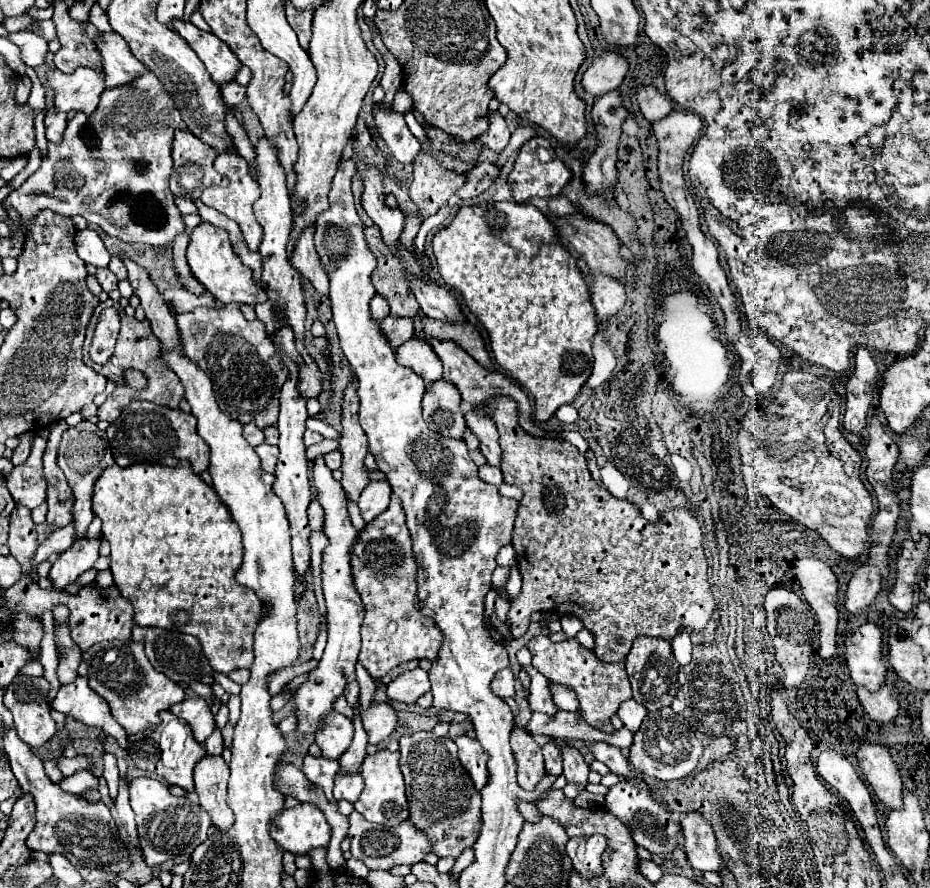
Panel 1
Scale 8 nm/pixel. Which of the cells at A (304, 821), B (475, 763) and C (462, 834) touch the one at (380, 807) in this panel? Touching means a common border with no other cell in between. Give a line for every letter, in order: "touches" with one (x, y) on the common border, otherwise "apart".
A: apart
B: apart
C: touches (404, 784)

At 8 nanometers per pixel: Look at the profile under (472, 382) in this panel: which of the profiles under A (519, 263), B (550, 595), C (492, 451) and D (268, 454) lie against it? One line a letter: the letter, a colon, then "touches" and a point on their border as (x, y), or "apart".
A: touches (527, 395)
B: touches (517, 416)
C: touches (471, 409)
D: apart

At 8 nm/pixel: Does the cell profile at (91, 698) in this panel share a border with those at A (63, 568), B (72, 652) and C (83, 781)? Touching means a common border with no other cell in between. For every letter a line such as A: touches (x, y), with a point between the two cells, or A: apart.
A: apart
B: touches (69, 682)
C: apart

